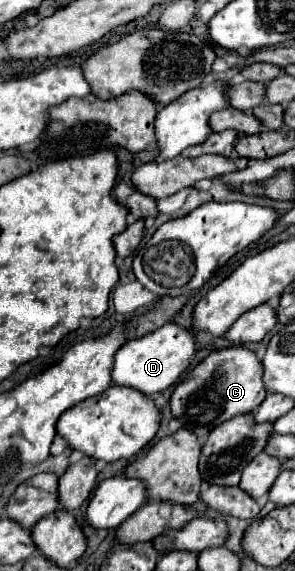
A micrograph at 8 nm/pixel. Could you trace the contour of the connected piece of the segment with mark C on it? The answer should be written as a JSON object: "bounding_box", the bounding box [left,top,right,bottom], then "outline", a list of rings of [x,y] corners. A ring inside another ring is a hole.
{"bounding_box":[170,346,266,442],"outline":[[[232,346],[220,352],[212,352],[192,372],[188,372],[188,376],[172,392],[170,412],[184,424],[184,428],[194,430],[200,442],[204,442],[216,424],[222,424],[240,414],[254,412],[264,398],[266,390],[262,384],[260,360],[244,346]]]}

